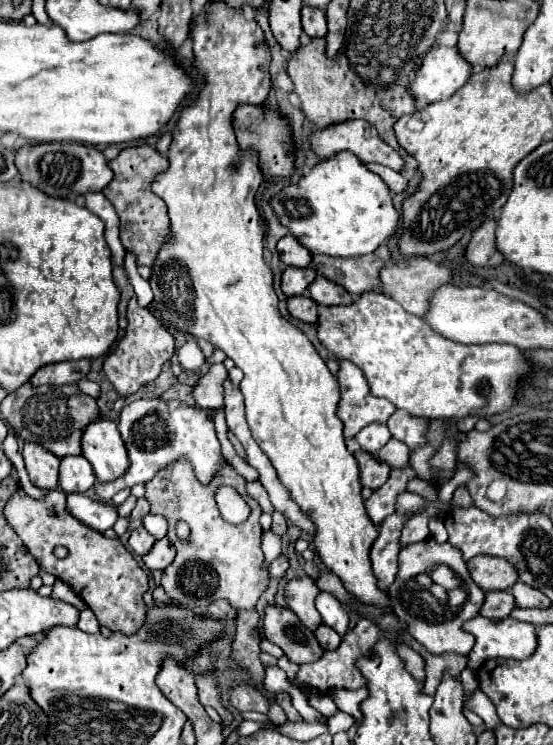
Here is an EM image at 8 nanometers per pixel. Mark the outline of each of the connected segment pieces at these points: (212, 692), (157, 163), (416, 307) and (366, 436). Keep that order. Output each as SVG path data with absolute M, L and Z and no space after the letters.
M201 674L201 676L197 676L195 682L197 682L197 688L199 688L199 702L213 706L219 712L219 716L223 718L223 726L229 724L233 720L233 716L219 702L219 688L213 682L213 674Z
M129 146L119 152L115 160L109 162L109 168L115 172L115 178L111 184L103 190L105 198L115 206L119 218L121 218L121 242L125 250L131 250L137 254L137 262L145 266L153 266L157 260L157 248L167 242L169 236L169 218L165 202L151 192L153 178L167 170L169 160L167 156L159 154L151 146Z
M411 256L405 262L399 264L391 264L387 268L381 270L381 282L383 282L383 294L389 294L391 298L395 298L407 312L413 312L415 316L425 316L425 312L429 310L429 300L433 296L433 292L445 284L449 284L453 280L453 272L447 266L435 264L429 258L423 256Z
M369 424L355 436L361 448L369 454L377 454L389 442L389 438L391 438L391 432L387 424Z

